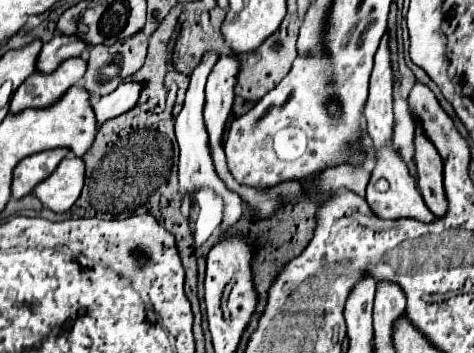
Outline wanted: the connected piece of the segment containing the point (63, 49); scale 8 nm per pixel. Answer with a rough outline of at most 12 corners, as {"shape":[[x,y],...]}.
{"shape":[[78,35],[44,43],[36,69],[50,73],[68,57],[88,49]]}

